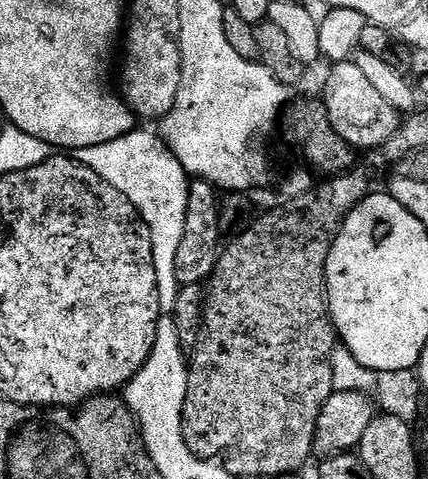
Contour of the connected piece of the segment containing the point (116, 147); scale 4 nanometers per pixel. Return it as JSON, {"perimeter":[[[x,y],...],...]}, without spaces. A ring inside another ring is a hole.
{"perimeter":[[[133,131],[114,139],[110,143],[102,143],[98,147],[86,147],[75,150],[76,160],[81,161],[86,167],[90,167],[110,187],[122,191],[130,203],[140,213],[140,218],[150,227],[152,236],[152,246],[154,247],[154,267],[156,268],[156,278],[158,279],[158,295],[160,296],[161,314],[171,314],[176,302],[176,276],[174,275],[174,255],[178,255],[178,243],[182,243],[182,231],[186,227],[186,203],[188,202],[188,187],[190,184],[190,174],[184,170],[182,163],[168,149],[168,144],[164,142],[163,136],[152,133],[140,133]]]}

